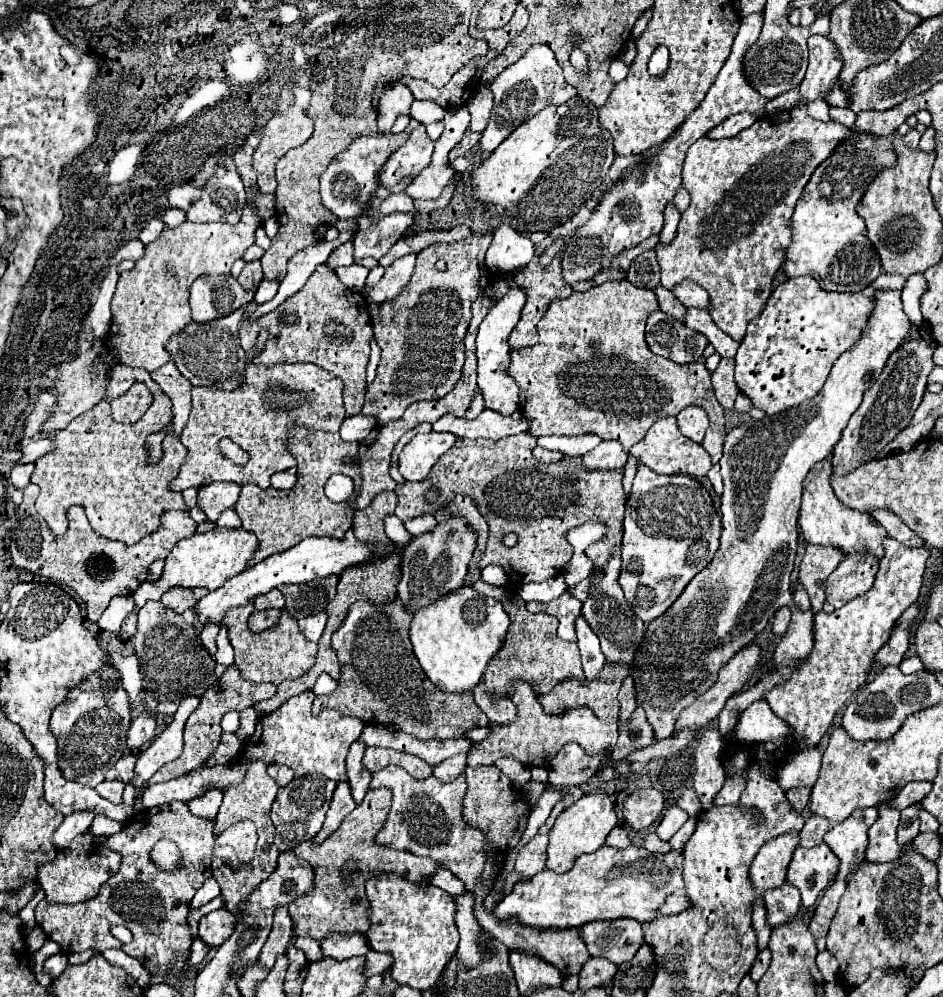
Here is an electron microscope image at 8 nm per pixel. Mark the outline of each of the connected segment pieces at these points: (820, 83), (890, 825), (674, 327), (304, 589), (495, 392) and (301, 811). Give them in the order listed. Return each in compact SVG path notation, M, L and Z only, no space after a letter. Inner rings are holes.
M814 34L808 38L810 48L810 62L806 76L800 84L802 100L794 106L808 106L812 100L824 100L832 92L832 88L838 84L838 76L842 72L842 58L838 54L838 46L830 42L828 36Z
M886 804L880 806L880 816L874 826L868 830L870 844L866 850L866 860L870 862L892 862L902 856L901 847L896 844L896 828L898 828L900 812L888 808Z
M654 312L648 316L646 342L654 354L668 358L676 364L700 360L708 344L708 340L700 332L684 326L664 312Z
M332 574L306 584L280 585L280 590L286 598L286 610L298 620L322 612L336 596L338 580L338 576Z
M512 286L504 294L504 298L498 300L496 306L488 312L488 316L484 318L484 322L478 328L478 336L476 336L478 388L484 394L486 408L498 410L502 414L512 414L514 410L518 410L518 386L514 384L514 380L508 374L508 364L510 364L508 336L514 330L514 326L518 324L518 318L520 318L524 304L526 304L526 290L522 290L520 286Z
M308 774L308 776L294 778L288 786L278 790L278 796L276 796L274 804L272 804L270 818L272 818L274 828L276 828L274 844L278 846L280 852L292 850L300 842L312 840L320 832L320 828L324 824L326 810L328 810L330 800L332 800L334 788L336 788L336 782L330 782L322 774Z

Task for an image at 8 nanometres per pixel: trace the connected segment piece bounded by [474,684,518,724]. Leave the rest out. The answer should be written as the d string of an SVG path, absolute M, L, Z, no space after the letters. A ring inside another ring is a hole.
M478 684L474 688L474 700L478 704L478 708L488 716L490 722L494 724L508 724L514 722L514 718L518 718L518 710L514 706L514 702L510 702L510 698L506 700L492 700L484 688L484 684Z

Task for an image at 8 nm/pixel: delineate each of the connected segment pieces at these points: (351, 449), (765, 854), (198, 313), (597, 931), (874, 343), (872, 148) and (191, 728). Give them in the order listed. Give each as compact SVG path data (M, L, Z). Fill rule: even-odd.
M290 426L288 450L294 454L294 458L298 462L297 480L294 486L288 490L275 488L262 490L262 488L254 486L254 484L244 484L242 492L240 492L240 500L236 502L236 514L242 520L242 528L254 532L258 536L258 542L260 542L260 548L254 554L252 566L254 566L254 562L262 562L264 558L268 558L272 554L278 554L282 550L288 550L290 546L296 546L300 540L304 540L308 536L318 536L318 538L324 536L324 538L342 540L346 530L352 526L352 518L354 518L354 512L356 512L352 508L352 502L355 501L362 484L362 479L359 476L360 468L358 468L358 442L344 442L338 432L336 434L332 434L332 432L310 432L310 430L304 430L304 428L298 428L298 426ZM332 474L348 474L348 476L353 478L354 496L350 500L334 504L324 495L324 484L326 484Z
M790 832L766 842L760 848L750 866L750 882L754 886L756 898L762 898L766 890L774 890L786 882L786 868L794 848L798 846L798 840L798 834Z
M200 276L192 286L190 286L190 308L192 308L192 320L194 322L212 322L216 318L222 318L240 306L248 304L252 300L254 292L244 290L234 276Z
M634 918L610 922L596 920L584 924L584 942L590 956L602 956L614 964L622 964L634 958L638 948L644 944L644 932L642 924L634 922Z
M876 292L874 296L876 308L862 332L862 338L858 344L844 352L842 358L838 358L830 370L830 376L810 402L802 402L802 406L784 410L776 416L764 416L758 422L748 422L732 428L726 434L724 440L724 454L720 458L720 472L724 478L724 492L722 492L722 536L720 536L720 548L714 556L714 560L692 578L692 582L686 586L686 590L680 594L680 598L654 622L648 624L644 642L640 650L636 652L632 676L636 682L636 696L638 704L646 710L646 718L650 726L654 728L654 740L662 740L670 736L676 728L676 720L684 708L688 708L700 694L704 694L716 680L722 666L728 664L728 660L742 650L746 644L756 638L774 612L782 606L788 606L793 613L793 621L784 635L782 642L776 646L774 652L774 666L748 690L736 694L726 702L724 710L718 716L720 732L726 736L730 730L734 730L736 720L734 714L738 710L744 710L753 702L761 700L763 696L774 686L784 684L792 678L792 674L798 670L798 664L806 660L814 646L814 634L812 634L811 610L801 611L792 604L790 594L790 572L794 568L796 548L798 548L798 510L800 510L800 496L802 496L802 482L806 474L812 470L812 466L825 459L832 453L834 446L842 436L842 430L846 428L846 422L854 414L854 410L862 402L862 394L876 382L878 374L888 362L888 356L898 350L906 334L910 330L910 322L902 310L900 292Z
M848 128L848 138L838 144L838 150L818 170L814 170L806 184L794 216L792 216L792 244L786 250L784 270L790 278L810 274L824 290L862 292L882 274L882 264L872 242L866 238L864 218L858 216L856 206L866 192L866 186L886 168L898 164L894 152L894 134L874 136Z
M228 666L226 672L220 676L220 682L222 682L222 690L206 690L206 694L200 700L200 706L190 714L190 718L188 718L188 722L184 726L184 754L180 758L176 758L174 762L162 766L148 780L148 784L158 784L158 782L166 782L166 780L178 778L178 776L194 770L202 762L206 762L206 758L210 758L210 754L214 752L214 746L218 746L218 742L220 742L220 736L222 736L220 720L230 710L242 710L240 712L240 728L238 728L236 736L238 738L248 738L254 732L254 724L258 720L258 714L254 714L254 708L250 708L250 706L254 706L256 702L262 702L262 700L272 698L272 694L278 690L276 684L246 682L246 678L242 678L242 674L238 674L238 668L236 666Z

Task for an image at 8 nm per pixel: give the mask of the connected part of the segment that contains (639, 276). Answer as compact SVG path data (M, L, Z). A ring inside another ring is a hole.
M656 250L642 252L628 270L628 280L638 288L654 290L660 284L660 266L656 260Z

